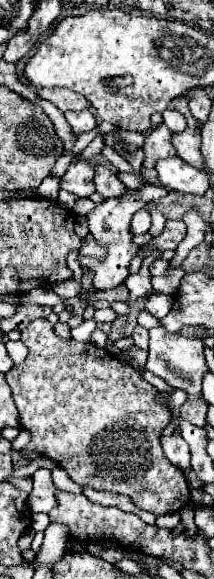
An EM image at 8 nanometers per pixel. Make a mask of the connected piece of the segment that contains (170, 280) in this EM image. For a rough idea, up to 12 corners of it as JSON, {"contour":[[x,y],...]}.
{"contour":[[184,270],[152,278],[154,290],[176,294]]}

